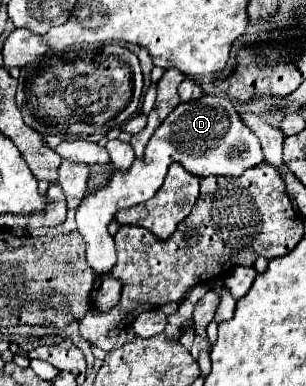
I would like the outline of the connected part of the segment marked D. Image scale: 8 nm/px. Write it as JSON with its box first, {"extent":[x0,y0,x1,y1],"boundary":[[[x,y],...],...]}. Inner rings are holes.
{"extent":[76,95,264,273],"boundary":[[[202,95],[200,99],[180,103],[150,137],[144,159],[134,159],[128,171],[114,171],[106,185],[84,197],[76,209],[78,231],[88,245],[86,259],[96,273],[110,273],[116,263],[114,239],[108,235],[108,223],[114,219],[114,213],[122,207],[134,207],[152,199],[162,187],[162,179],[174,161],[182,163],[186,171],[198,177],[242,175],[248,167],[262,163],[264,155],[258,137],[242,123],[228,97]]]}

